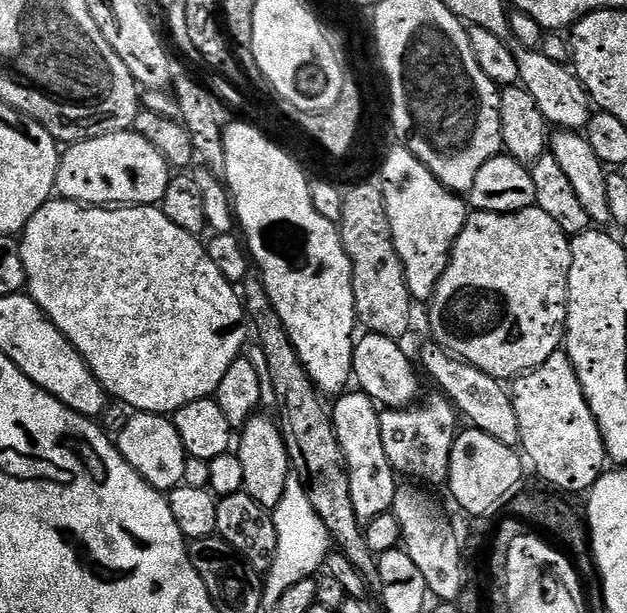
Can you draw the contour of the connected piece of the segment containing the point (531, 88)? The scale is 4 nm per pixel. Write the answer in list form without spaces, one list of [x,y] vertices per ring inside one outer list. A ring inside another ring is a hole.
[[[512,47],[514,61],[518,61],[520,83],[538,101],[538,109],[542,109],[542,117],[553,128],[562,131],[583,132],[594,114],[594,104],[588,96],[588,90],[576,76],[571,66],[550,61],[540,49],[534,47]]]

